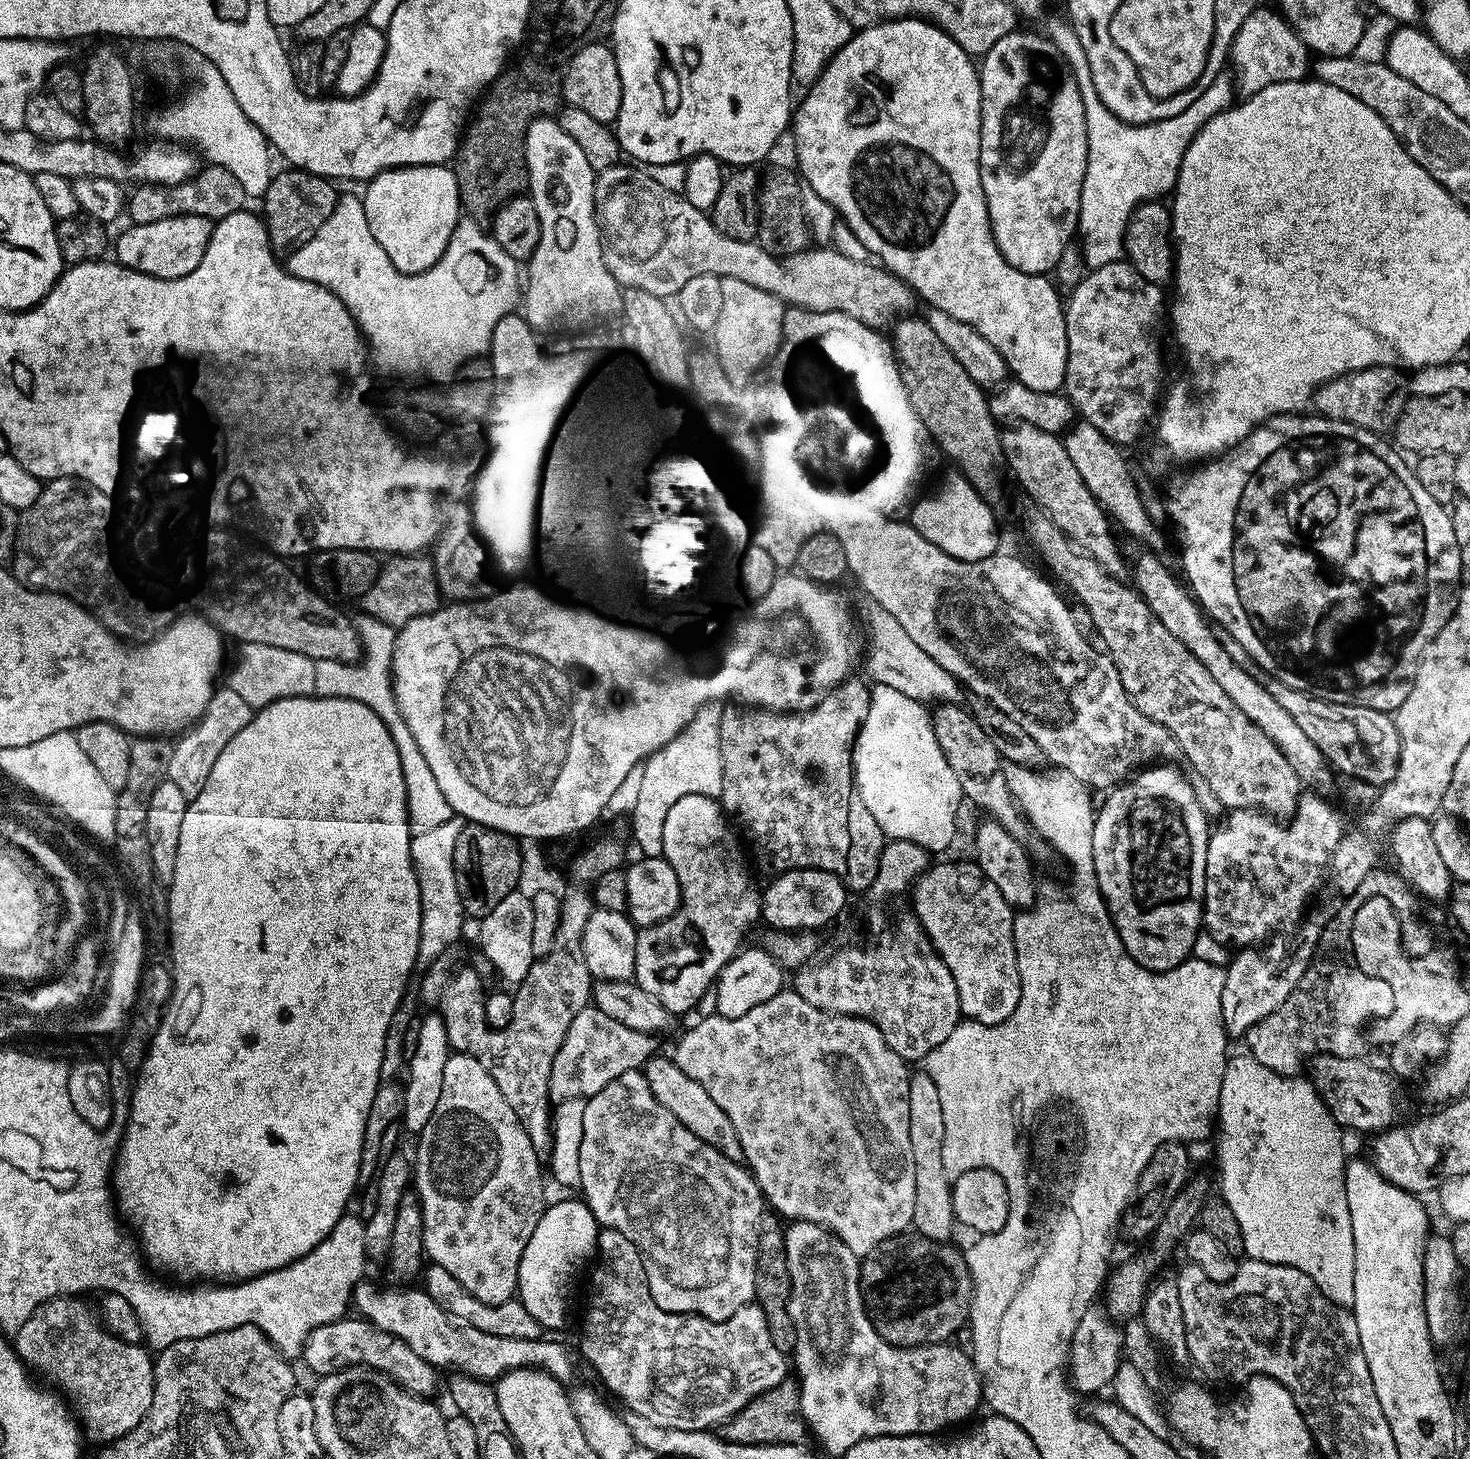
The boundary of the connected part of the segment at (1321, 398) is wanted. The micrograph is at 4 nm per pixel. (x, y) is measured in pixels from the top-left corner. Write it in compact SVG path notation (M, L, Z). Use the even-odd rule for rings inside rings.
M1395 366L1364 368L1361 372L1347 372L1336 380L1329 380L1312 396L1311 407L1319 415L1328 420L1342 424L1353 424L1356 428L1364 428L1367 432L1377 434L1391 433L1404 408L1408 405L1408 380L1403 371Z

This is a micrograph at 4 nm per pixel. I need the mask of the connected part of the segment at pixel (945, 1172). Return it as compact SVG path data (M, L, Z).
M923 1070L908 1077L910 1082L910 1147L914 1154L914 1218L911 1227L931 1240L951 1241L952 1228L957 1227L952 1205L950 1169L942 1163L942 1142L946 1142L946 1122L942 1114L942 1098L934 1087L934 1078Z

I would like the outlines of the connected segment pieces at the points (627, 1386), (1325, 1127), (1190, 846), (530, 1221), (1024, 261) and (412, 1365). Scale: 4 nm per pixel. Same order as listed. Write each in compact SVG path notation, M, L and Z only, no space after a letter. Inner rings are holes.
M600 1228L596 1256L598 1259L590 1272L593 1296L584 1312L580 1352L605 1386L625 1404L627 1411L637 1412L660 1427L712 1430L742 1410L758 1394L778 1386L789 1375L789 1361L785 1353L774 1346L766 1314L759 1304L746 1305L728 1320L708 1320L705 1316L668 1312L654 1302L648 1289L644 1258L626 1234L615 1232L613 1228Z
M1233 1055L1224 1067L1222 1078L1222 1094L1220 1105L1216 1111L1218 1117L1218 1135L1216 1140L1216 1160L1220 1163L1220 1184L1224 1187L1222 1199L1234 1210L1234 1218L1238 1218L1238 1226L1242 1230L1244 1256L1250 1260L1261 1260L1271 1264L1285 1264L1291 1268L1302 1270L1330 1298L1330 1302L1351 1306L1354 1302L1354 1230L1350 1230L1350 1210L1346 1206L1346 1190L1344 1189L1344 1165L1346 1155L1340 1145L1342 1129L1334 1122L1332 1113L1322 1102L1312 1081L1299 1075L1283 1076L1266 1066L1262 1066L1252 1056Z
M1149 766L1137 771L1136 775L1125 780L1123 784L1111 789L1104 800L1104 805L1099 805L1096 821L1094 822L1094 870L1098 874L1098 886L1100 893L1104 895L1104 901L1108 907L1108 913L1112 916L1114 926L1118 930L1118 938L1122 938L1122 946L1144 968L1151 972L1165 972L1174 970L1183 960L1192 956L1192 947L1202 931L1204 919L1204 887L1206 886L1206 850L1208 849L1208 837L1210 835L1210 818L1202 810L1202 806L1196 797L1196 791L1192 788L1192 781L1186 775L1183 776L1176 766Z
M464 1052L449 1055L446 1062L446 1070L442 1074L442 1098L438 1098L438 1106L434 1114L430 1114L430 1122L418 1133L420 1145L414 1155L414 1191L420 1198L422 1206L422 1218L424 1219L424 1251L427 1259L433 1264L442 1266L449 1274L454 1274L458 1282L474 1298L478 1298L484 1304L501 1304L513 1299L518 1289L518 1266L522 1262L522 1250L526 1250L526 1242L530 1242L530 1234L534 1234L534 1226L538 1226L540 1216L546 1207L544 1200L544 1180L540 1177L541 1157L534 1150L526 1130L520 1125L520 1119L510 1110L508 1103L502 1098L502 1090L498 1090L498 1082L486 1074L486 1066L478 1062L478 1058L470 1058Z
M1007 32L979 61L980 177L994 242L1002 258L1026 274L1042 276L1055 269L1062 250L1077 235L1088 143L1078 82L1074 82L1060 51L1047 36L1036 32Z
M345 1318L335 1320L326 1326L318 1326L308 1334L304 1343L302 1360L308 1363L308 1368L316 1372L317 1377L329 1376L343 1368L353 1368L359 1364L364 1368L373 1368L386 1374L399 1388L413 1392L415 1396L425 1398L435 1397L437 1369L430 1362L418 1358L406 1342L394 1338L394 1334L386 1334L386 1330L378 1330L366 1319Z

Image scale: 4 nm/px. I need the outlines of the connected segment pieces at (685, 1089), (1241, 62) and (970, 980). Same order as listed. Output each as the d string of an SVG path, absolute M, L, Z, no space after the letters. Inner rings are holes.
M657 1054L644 1065L642 1071L654 1098L658 1098L658 1102L662 1102L662 1106L666 1106L666 1110L670 1110L670 1114L674 1114L674 1118L678 1118L678 1122L682 1122L682 1126L690 1130L690 1134L702 1138L702 1142L714 1146L731 1160L741 1159L738 1134L730 1118L726 1118L726 1110L722 1110L722 1106L717 1106L714 1098L710 1098L710 1094L706 1094L706 1090L702 1090L702 1086L698 1086L694 1078L682 1074L682 1070L678 1070L675 1059L668 1057L667 1060L663 1054Z
M1257 7L1250 18L1242 22L1232 43L1230 68L1233 68L1235 87L1239 91L1241 88L1245 97L1253 96L1271 84L1305 79L1310 72L1310 49L1279 11L1269 8Z
M936 864L911 889L912 908L936 953L958 986L961 1017L980 1024L1006 1022L1020 997L1018 958L1014 950L1014 909L998 894L979 864Z

